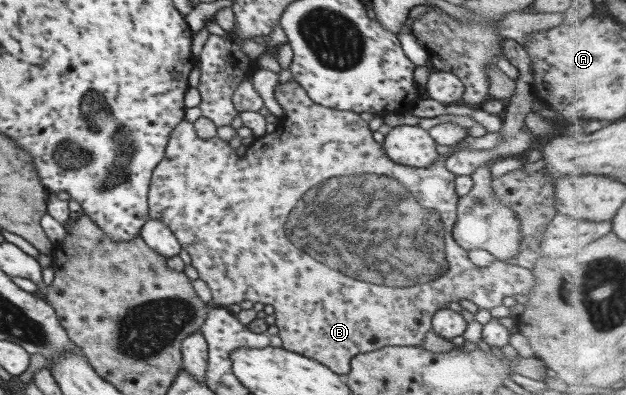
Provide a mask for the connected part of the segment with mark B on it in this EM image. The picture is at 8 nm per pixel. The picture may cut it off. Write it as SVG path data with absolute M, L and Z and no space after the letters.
M293 79L278 83L273 90L274 100L283 111L273 133L254 137L251 144L241 157L237 157L234 149L228 143L221 141L215 135L211 139L201 140L191 123L181 121L171 133L164 148L162 161L151 173L148 186L147 203L148 217L161 220L175 236L180 249L191 259L191 264L199 279L202 279L211 293L211 305L226 307L240 301L251 301L272 305L274 309L274 325L282 341L282 348L287 351L303 354L303 357L318 361L327 366L337 375L349 371L351 357L359 353L367 353L385 346L419 346L425 334L430 330L430 319L438 309L445 308L445 303L467 299L481 309L491 309L501 306L501 299L509 295L527 295L534 286L534 274L530 269L509 265L494 260L490 265L477 267L467 258L467 252L455 243L452 238L452 225L456 220L456 203L458 196L454 191L454 177L446 170L445 160L453 153L462 150L491 150L499 144L499 133L486 133L474 138L465 136L463 141L451 147L451 153L439 155L439 159L427 168L414 168L393 163L385 156L385 151L379 143L372 139L367 120L353 112L339 110L316 104L309 99L306 91Z

